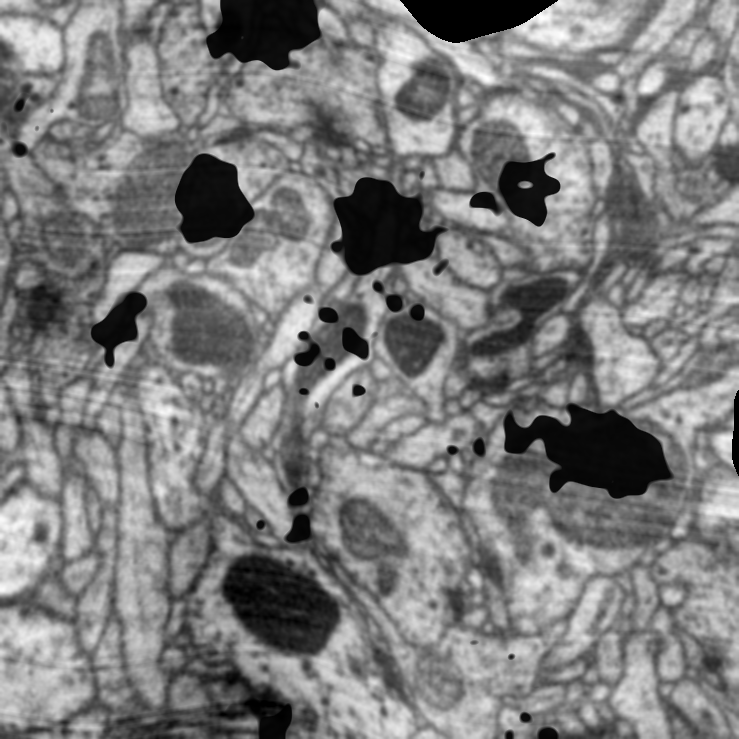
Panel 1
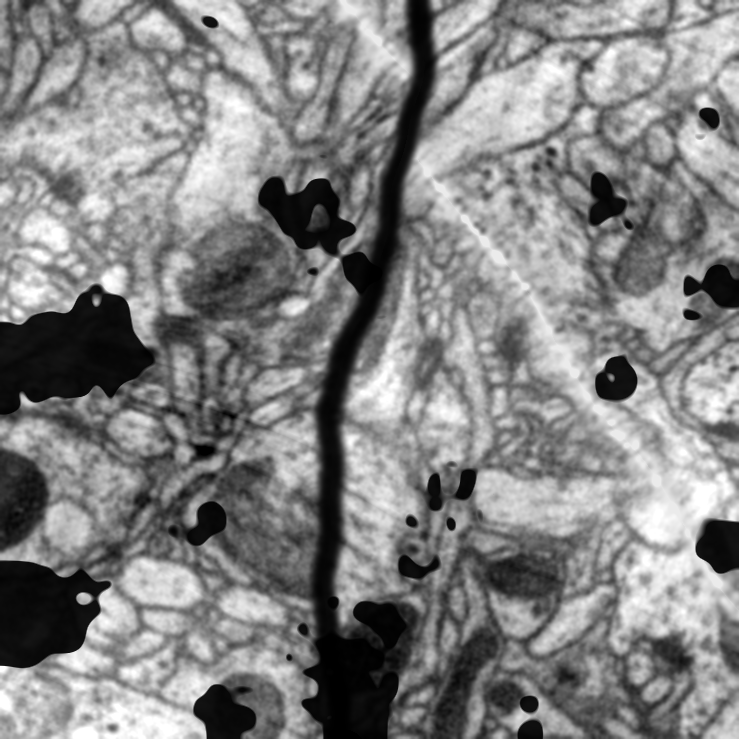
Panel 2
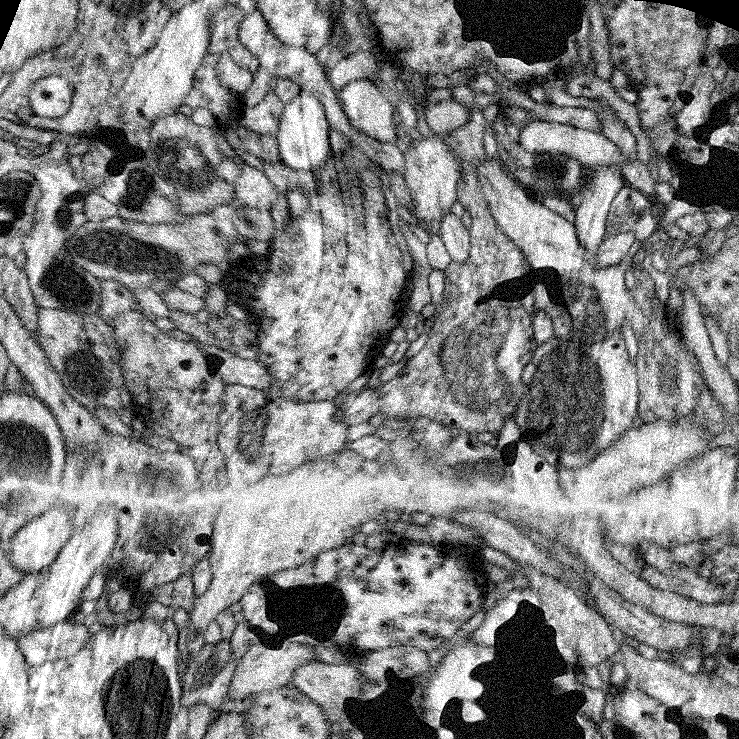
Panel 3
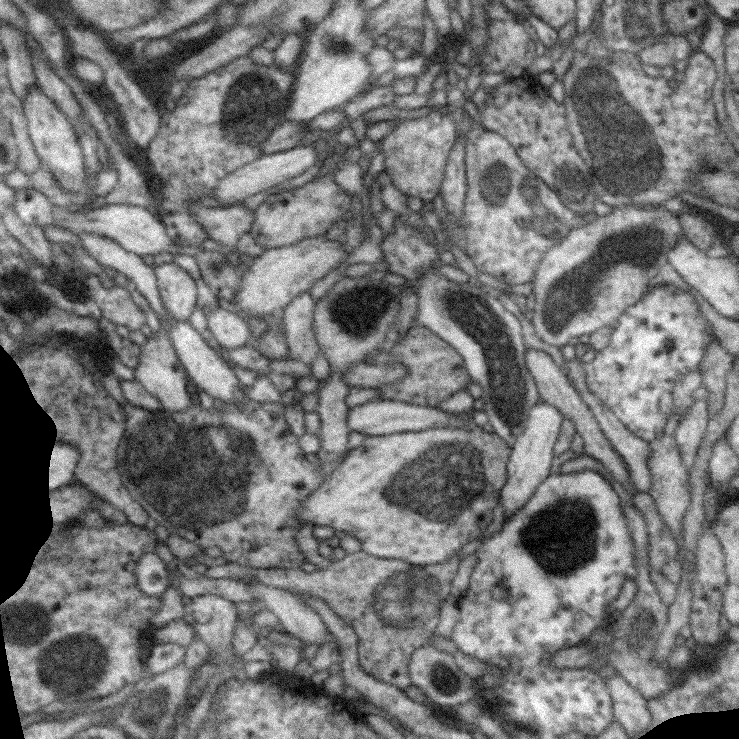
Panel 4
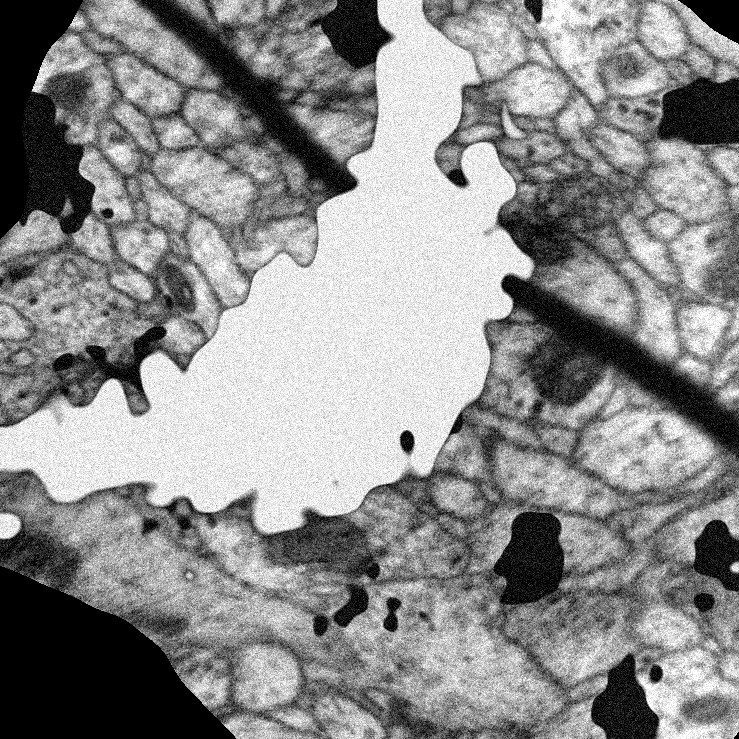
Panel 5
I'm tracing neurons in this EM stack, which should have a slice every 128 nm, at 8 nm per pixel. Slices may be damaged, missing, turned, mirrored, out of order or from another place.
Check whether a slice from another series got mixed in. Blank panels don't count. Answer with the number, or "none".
5

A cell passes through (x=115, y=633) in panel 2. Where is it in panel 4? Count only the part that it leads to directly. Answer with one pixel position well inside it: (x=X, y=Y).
(x=52, y=133)

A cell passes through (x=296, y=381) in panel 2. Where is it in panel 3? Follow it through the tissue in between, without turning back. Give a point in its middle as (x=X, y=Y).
(x=454, y=233)

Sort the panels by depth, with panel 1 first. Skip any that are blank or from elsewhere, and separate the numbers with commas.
1, 4, 3, 2

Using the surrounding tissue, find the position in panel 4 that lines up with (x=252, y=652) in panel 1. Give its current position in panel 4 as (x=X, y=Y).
(x=608, y=584)

